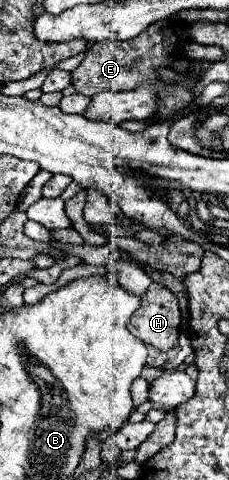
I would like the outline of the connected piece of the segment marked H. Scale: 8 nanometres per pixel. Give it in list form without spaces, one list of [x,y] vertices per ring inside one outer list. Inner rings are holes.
[[[151,282],[147,294],[141,298],[141,308],[133,314],[129,332],[149,346],[169,352],[177,346],[181,312],[175,294],[159,282]]]

